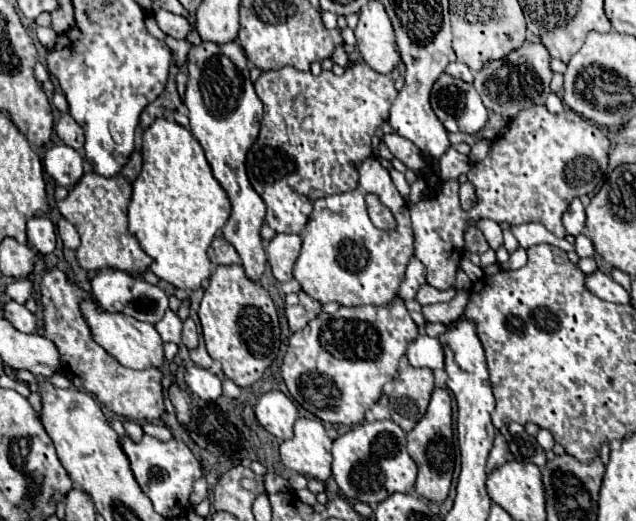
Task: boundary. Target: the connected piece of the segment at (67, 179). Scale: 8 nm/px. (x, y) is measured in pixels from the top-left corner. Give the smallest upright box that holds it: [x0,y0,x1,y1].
[44,144,82,188]

